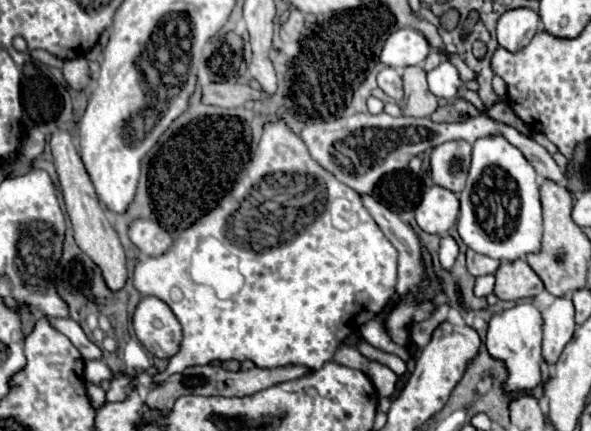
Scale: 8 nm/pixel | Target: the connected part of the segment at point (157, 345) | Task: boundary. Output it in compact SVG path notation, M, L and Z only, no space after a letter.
M142 298L134 312L134 330L144 348L158 358L172 358L180 350L182 326L158 298Z

